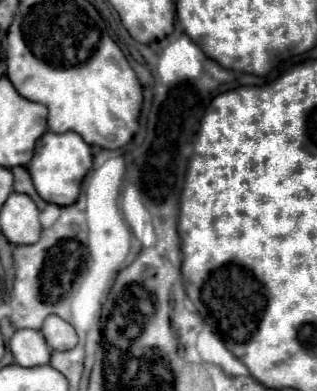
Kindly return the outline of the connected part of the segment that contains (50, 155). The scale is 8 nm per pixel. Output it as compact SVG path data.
M47 131L41 139L39 145L35 147L35 155L29 163L29 173L33 179L33 185L37 193L47 201L55 205L73 205L79 195L81 181L85 173L91 169L91 147L83 141L83 137L75 131L67 133L53 133Z

